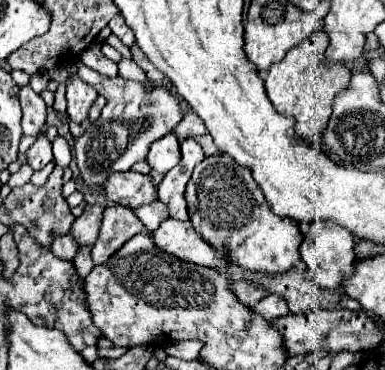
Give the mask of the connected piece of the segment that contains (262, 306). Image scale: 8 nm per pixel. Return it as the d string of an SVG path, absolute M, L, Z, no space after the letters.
M270 294L270 296L262 298L262 300L254 306L254 312L258 312L260 316L264 316L266 320L272 322L272 320L276 320L276 318L288 314L290 308L288 308L286 300L280 298L280 294Z

